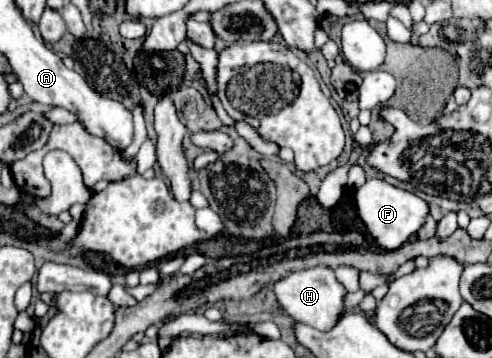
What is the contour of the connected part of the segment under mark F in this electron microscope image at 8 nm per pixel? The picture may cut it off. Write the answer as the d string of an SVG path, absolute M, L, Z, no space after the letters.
M370 178L370 180L366 180L360 188L356 188L354 198L356 198L358 216L362 218L366 230L374 236L374 240L386 252L394 252L404 242L408 242L408 238L418 232L420 224L430 214L428 204L422 198L419 198L412 192L408 192L408 190L396 188L396 186L388 184L382 178Z

